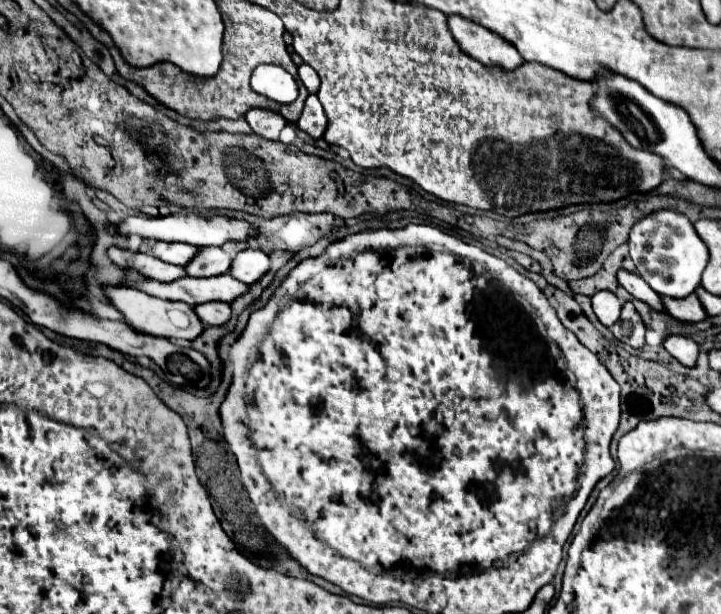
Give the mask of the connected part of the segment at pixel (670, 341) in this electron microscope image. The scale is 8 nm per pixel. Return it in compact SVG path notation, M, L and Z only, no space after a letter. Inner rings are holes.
M669 336L663 342L663 348L675 358L679 360L683 366L687 368L695 368L697 366L697 358L699 358L699 346L685 336Z

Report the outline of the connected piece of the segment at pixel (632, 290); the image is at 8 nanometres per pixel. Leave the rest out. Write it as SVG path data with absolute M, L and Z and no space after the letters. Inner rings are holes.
M619 272L617 278L619 278L619 284L621 284L633 298L637 298L637 300L649 304L655 312L667 314L667 310L665 310L661 298L645 284L645 280L641 280L639 276L635 276L635 274L631 274L631 272Z

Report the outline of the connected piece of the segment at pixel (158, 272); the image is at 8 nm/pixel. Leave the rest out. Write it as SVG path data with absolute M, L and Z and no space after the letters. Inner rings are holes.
M109 248L109 258L123 266L123 268L129 268L133 266L135 270L143 272L147 278L153 278L153 280L159 280L159 282L175 282L179 278L185 278L187 272L185 268L181 266L175 266L175 264L167 264L155 256L149 256L149 254L141 254L141 252L129 252L129 250L121 250L121 248Z

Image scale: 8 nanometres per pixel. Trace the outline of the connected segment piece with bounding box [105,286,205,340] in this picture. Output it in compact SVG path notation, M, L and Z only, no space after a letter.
M121 286L121 288L105 288L105 294L109 296L111 304L127 318L127 322L143 334L159 336L159 338L175 338L175 340L195 340L203 334L205 326L195 314L193 308L187 304L173 304L169 300L157 300L137 288Z

